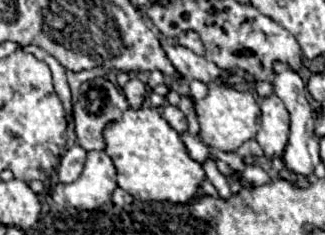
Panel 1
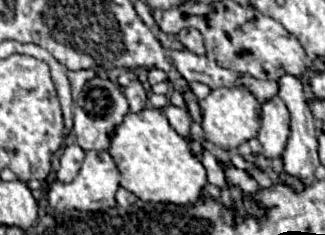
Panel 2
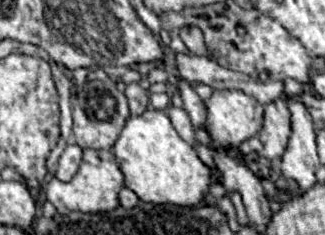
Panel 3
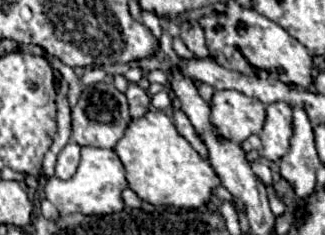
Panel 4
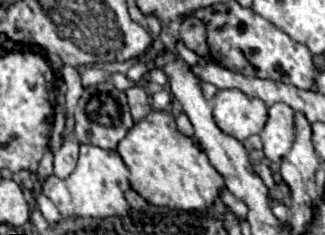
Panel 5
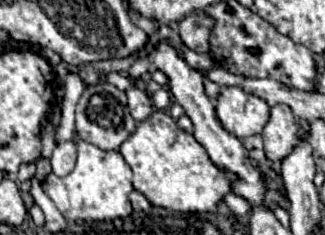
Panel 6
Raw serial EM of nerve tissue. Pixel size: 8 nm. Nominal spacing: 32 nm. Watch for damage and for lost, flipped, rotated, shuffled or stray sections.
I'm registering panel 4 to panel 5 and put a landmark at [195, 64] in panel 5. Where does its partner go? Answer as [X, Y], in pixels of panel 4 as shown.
[195, 64]

